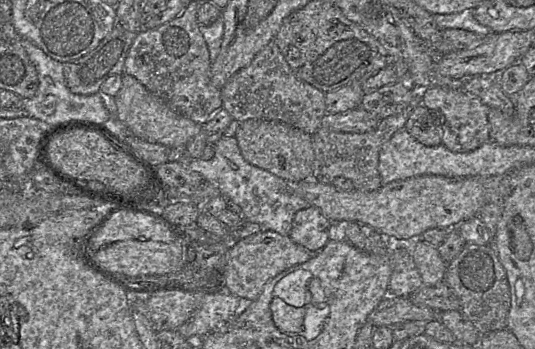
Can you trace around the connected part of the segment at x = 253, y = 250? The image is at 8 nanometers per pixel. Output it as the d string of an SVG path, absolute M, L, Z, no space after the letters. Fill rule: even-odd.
M260 231L230 245L223 268L215 268L206 275L206 288L222 289L244 301L253 301L258 298L269 280L293 266L306 262L313 254L293 242L289 236L282 236L275 231Z

